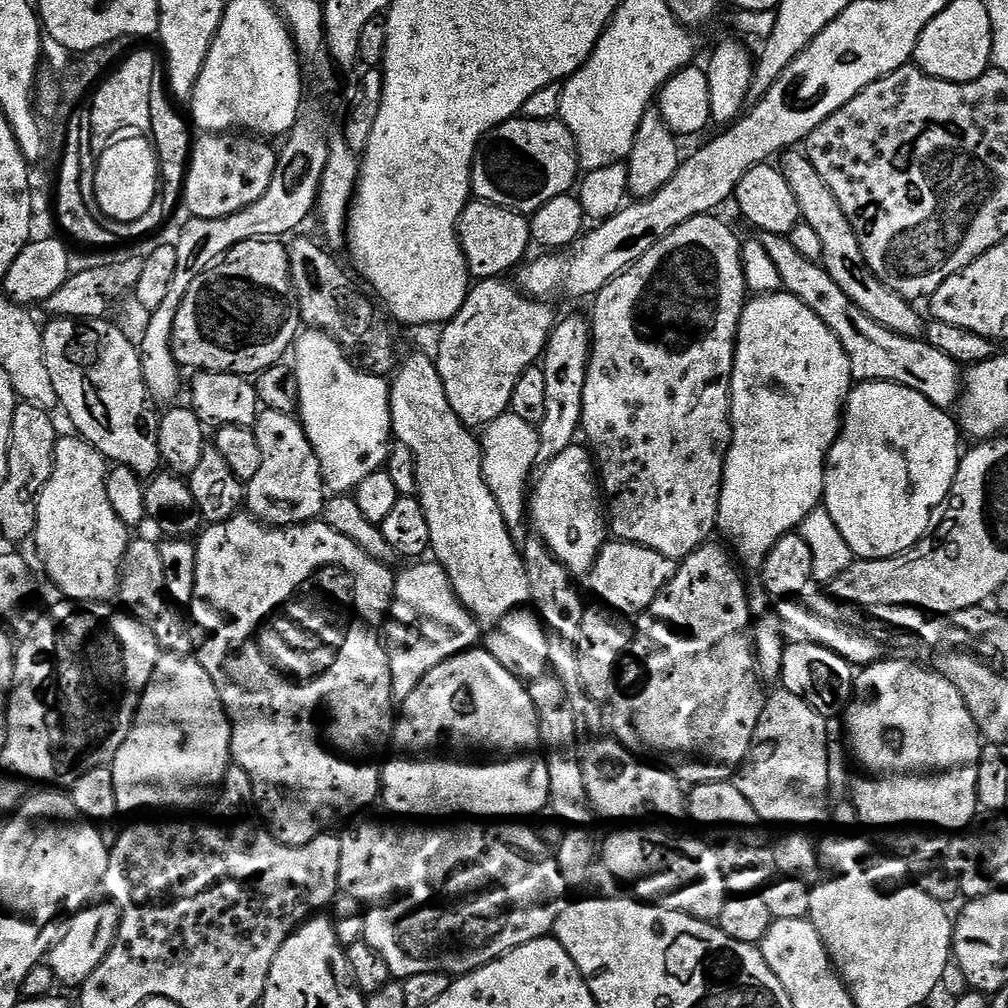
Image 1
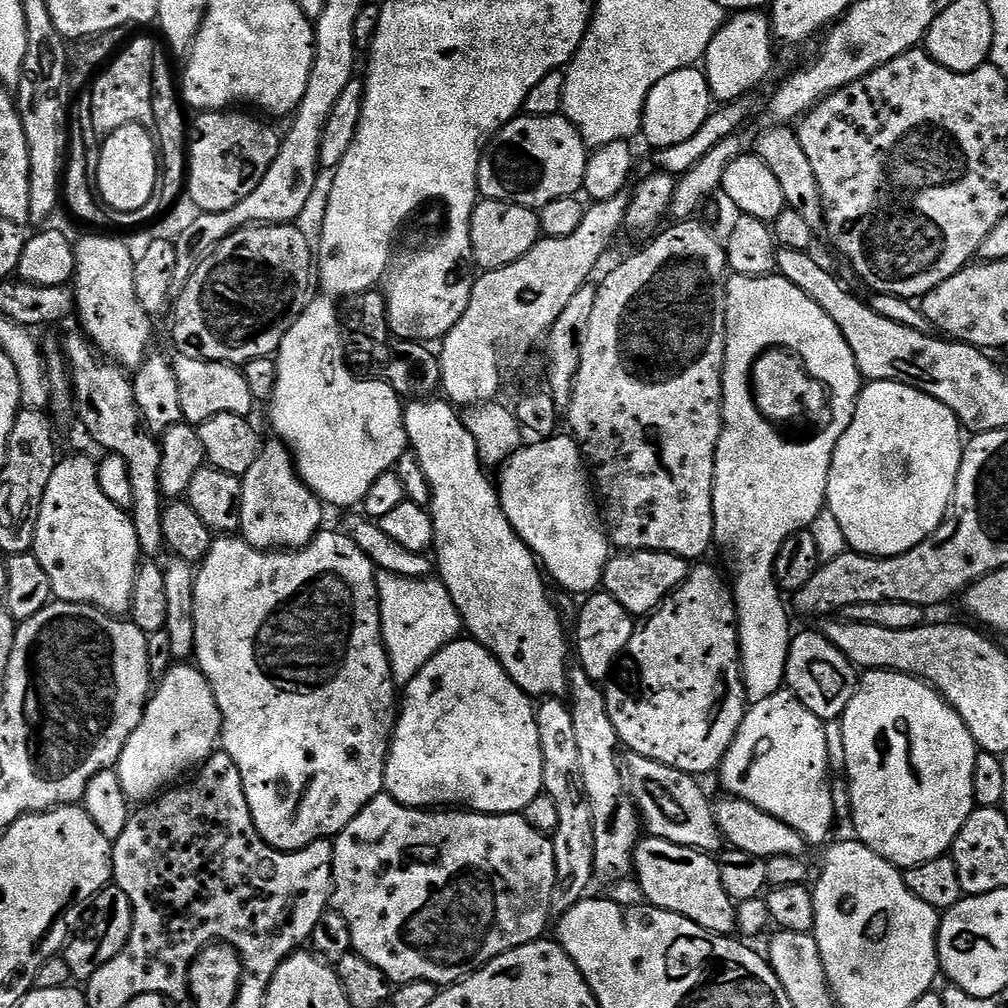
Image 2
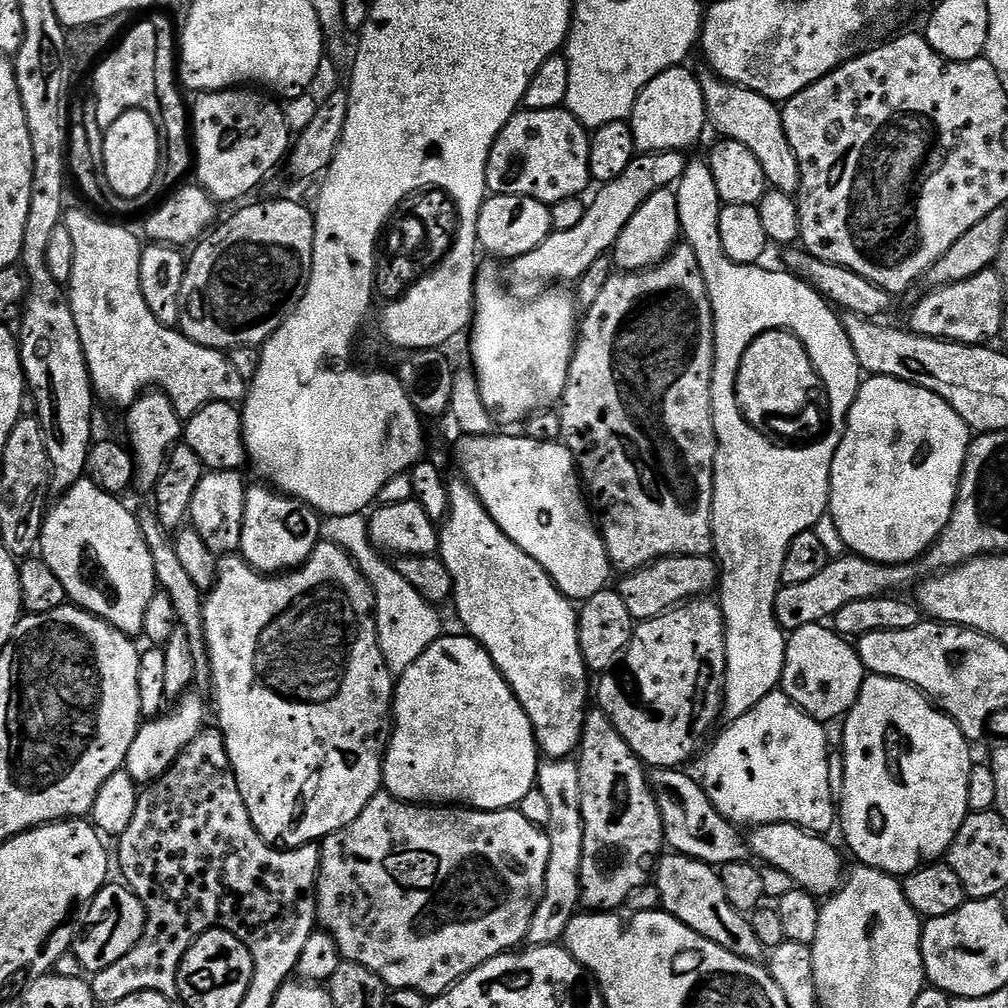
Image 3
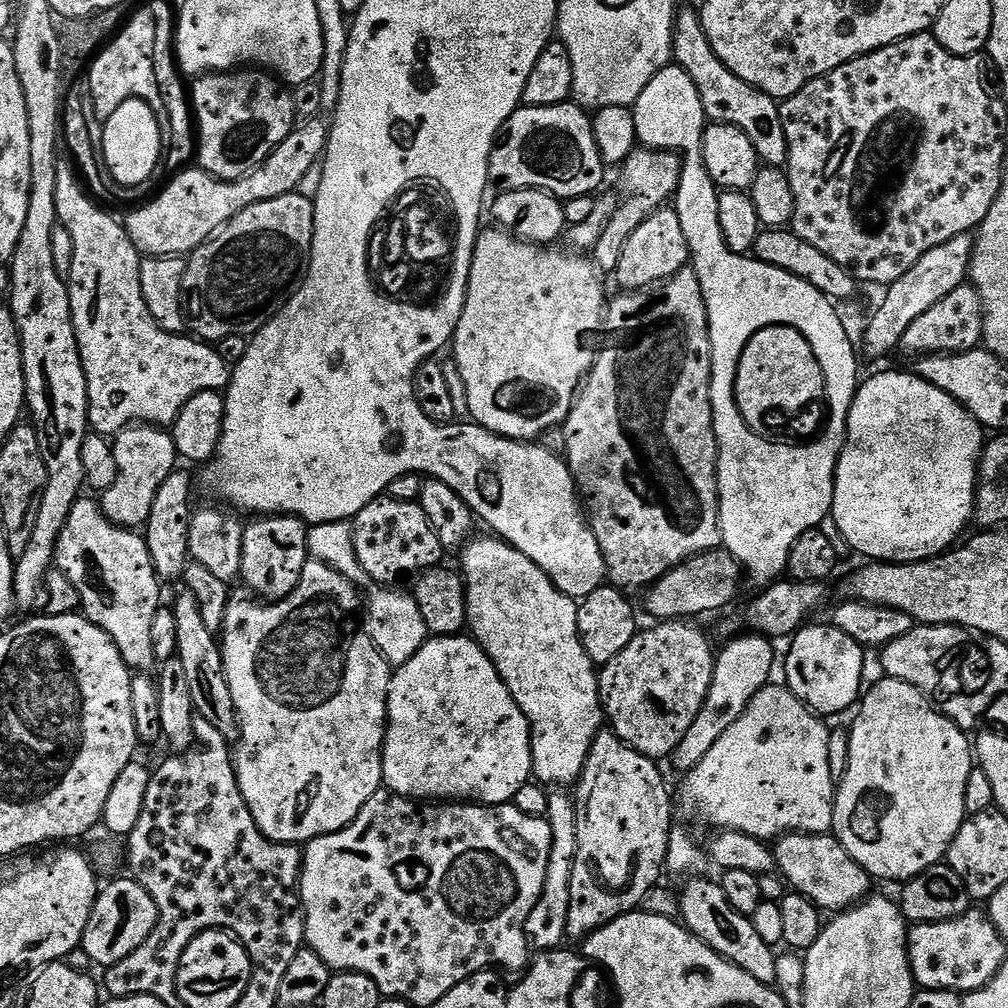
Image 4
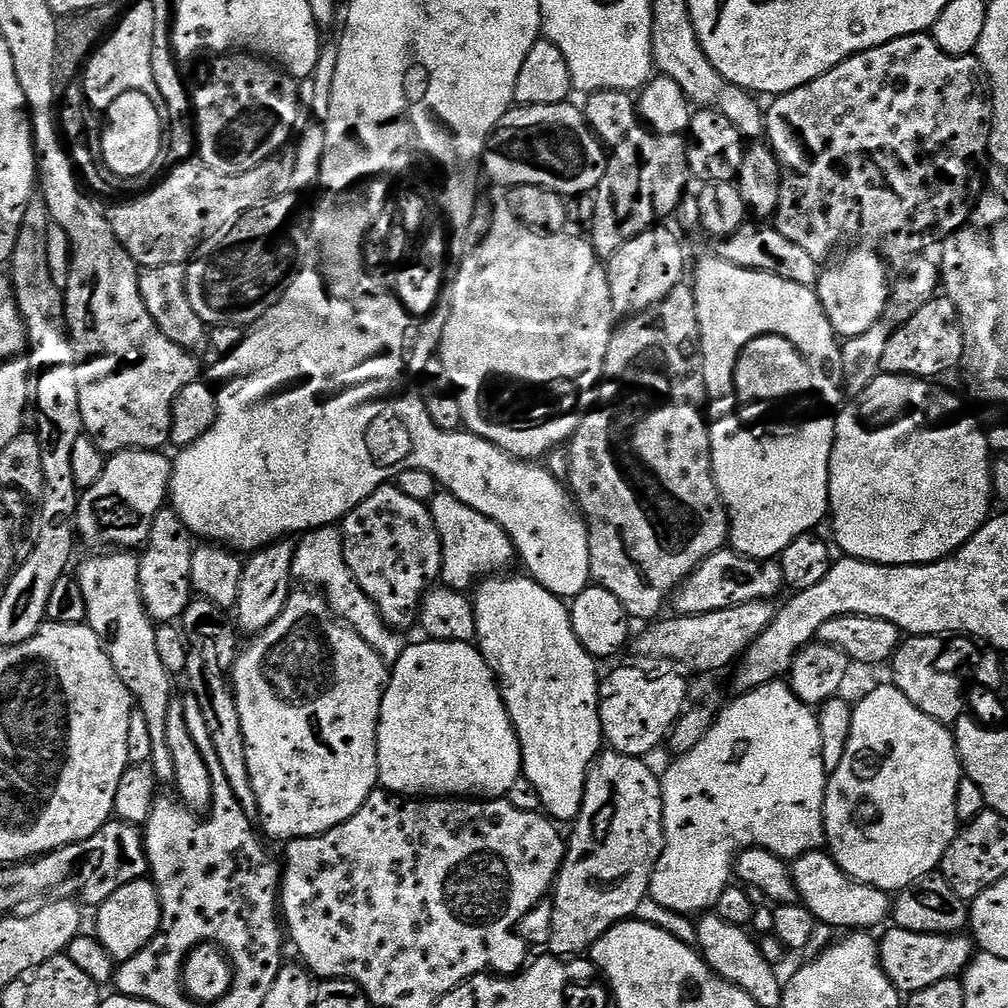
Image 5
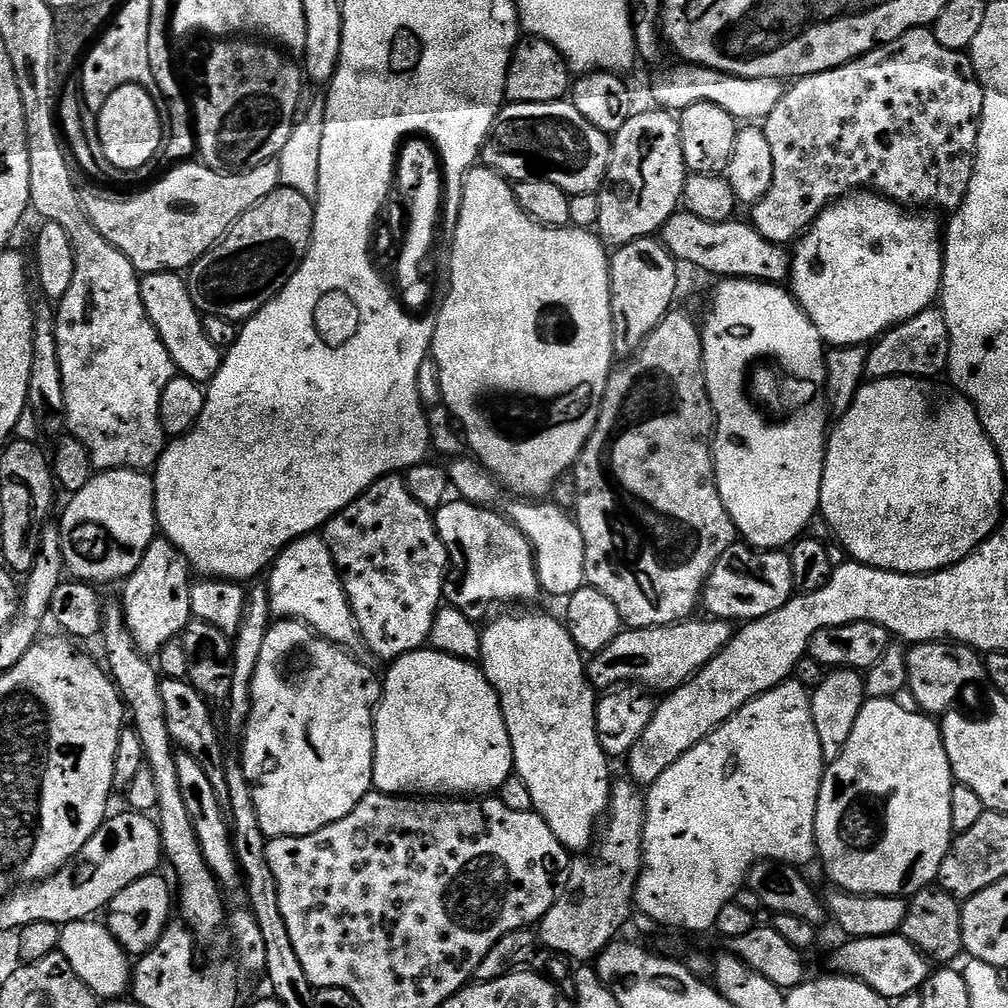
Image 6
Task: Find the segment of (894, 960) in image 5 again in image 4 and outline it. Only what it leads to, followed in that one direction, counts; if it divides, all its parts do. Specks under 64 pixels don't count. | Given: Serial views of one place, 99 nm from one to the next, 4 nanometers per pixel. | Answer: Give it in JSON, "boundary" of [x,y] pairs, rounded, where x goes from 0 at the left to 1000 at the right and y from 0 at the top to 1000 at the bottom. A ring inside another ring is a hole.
{"boundary":[[[979,904],[955,905],[945,913],[930,917],[909,917],[903,925],[905,967],[914,981],[934,980],[939,984],[969,984],[984,973],[998,955],[998,935]]]}

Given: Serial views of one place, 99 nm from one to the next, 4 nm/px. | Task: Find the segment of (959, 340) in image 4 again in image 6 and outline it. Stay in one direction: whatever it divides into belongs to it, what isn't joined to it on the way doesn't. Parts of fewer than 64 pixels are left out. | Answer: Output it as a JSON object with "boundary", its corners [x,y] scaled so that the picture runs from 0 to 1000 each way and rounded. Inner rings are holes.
{"boundary":[[[926,304],[907,315],[882,325],[876,333],[872,334],[860,346],[857,372],[862,378],[878,377],[880,373],[928,374],[928,369],[936,370],[939,366],[941,343],[940,320],[936,309]]]}

